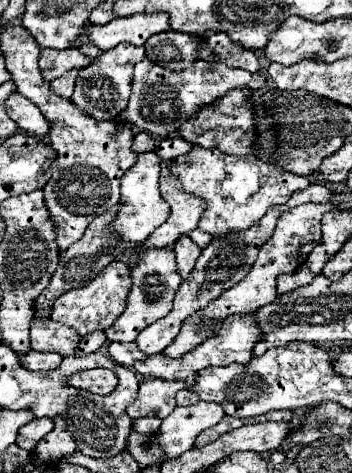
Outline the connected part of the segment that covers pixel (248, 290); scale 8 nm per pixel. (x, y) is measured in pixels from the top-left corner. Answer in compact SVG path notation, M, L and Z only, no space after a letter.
M310 202L310 204L302 204L302 206L296 206L296 208L284 210L278 224L276 224L272 238L260 248L258 258L252 266L252 272L246 276L246 280L242 280L242 282L234 284L234 288L228 288L226 292L222 292L222 296L214 298L204 310L198 310L192 316L188 316L186 322L182 324L178 338L166 348L164 354L170 356L170 358L178 358L178 356L190 352L192 348L196 348L198 344L206 342L214 332L218 332L218 328L222 326L222 322L228 314L256 312L258 308L274 302L278 298L276 276L296 272L306 262L306 258L314 250L314 246L322 242L320 220L332 208L334 208L334 204L314 204L314 202Z

